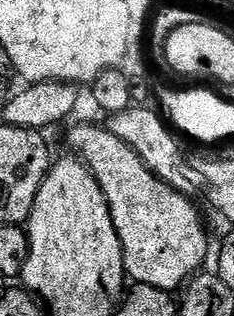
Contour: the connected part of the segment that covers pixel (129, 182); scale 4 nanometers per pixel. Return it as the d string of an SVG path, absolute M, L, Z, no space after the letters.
M80 122L71 126L67 127L69 151L87 166L106 196L122 248L125 275L142 286L179 291L208 258L208 236L192 200L156 178L138 152L130 144L122 144L103 125Z

